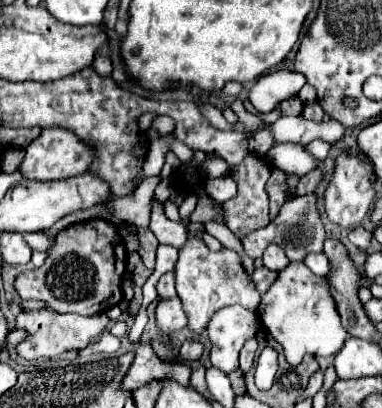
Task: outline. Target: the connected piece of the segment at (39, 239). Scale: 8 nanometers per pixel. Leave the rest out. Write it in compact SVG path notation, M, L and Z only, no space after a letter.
M45 231L25 233L25 241L31 245L33 251L47 251L47 249L53 247L53 243L55 243L55 239L51 239Z

